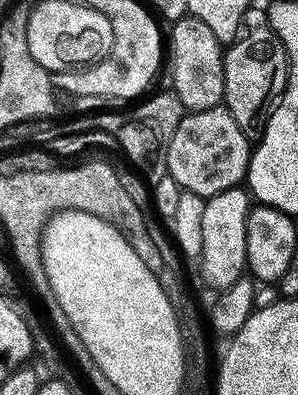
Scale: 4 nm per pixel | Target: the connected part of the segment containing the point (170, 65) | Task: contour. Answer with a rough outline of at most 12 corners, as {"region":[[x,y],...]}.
{"region":[[195,16],[172,22],[167,73],[189,113],[222,104],[223,43]]}

